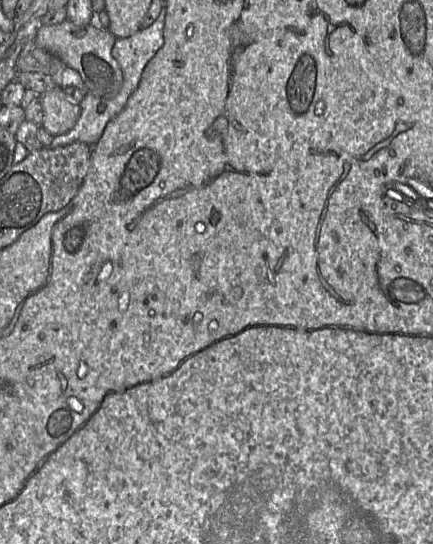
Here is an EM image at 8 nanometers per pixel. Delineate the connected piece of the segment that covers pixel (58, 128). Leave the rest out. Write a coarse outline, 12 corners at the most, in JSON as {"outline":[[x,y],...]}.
{"outline":[[60,86],[40,96],[43,127],[52,136],[71,130],[80,115]]}

